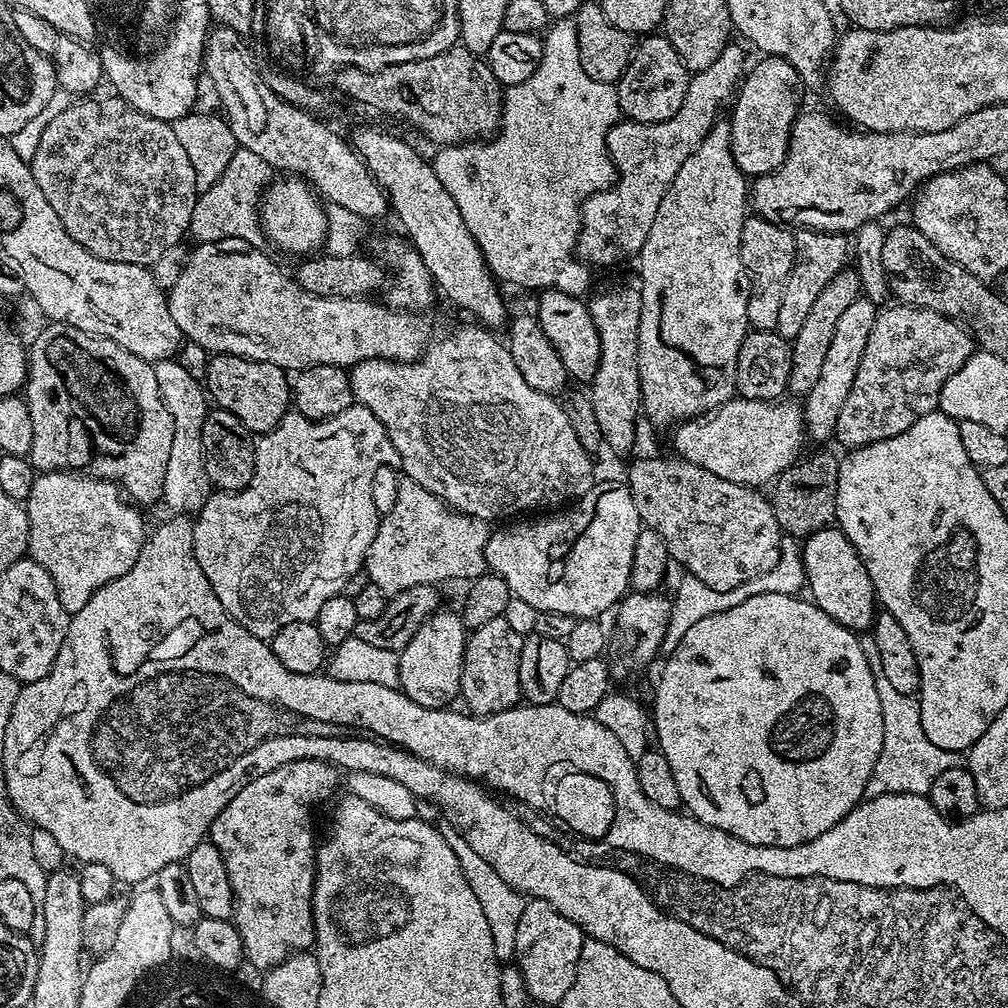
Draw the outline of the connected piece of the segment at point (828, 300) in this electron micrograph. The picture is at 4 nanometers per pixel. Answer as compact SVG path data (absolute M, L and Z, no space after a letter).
M852 266L844 267L832 279L830 286L826 286L826 290L822 290L822 294L818 294L818 299L810 309L810 315L802 325L802 330L798 330L798 334L790 341L792 345L792 369L790 370L788 392L793 397L803 398L810 394L810 390L814 390L818 377L822 375L822 365L826 359L830 342L834 338L834 326L838 326L838 317L842 315L842 310L846 310L846 306L850 306L850 302L861 299L861 296L859 274Z

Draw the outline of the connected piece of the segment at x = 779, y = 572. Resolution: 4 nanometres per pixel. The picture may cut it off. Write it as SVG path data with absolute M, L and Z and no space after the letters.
M792 538L781 539L780 557L774 566L774 570L764 572L758 578L754 578L734 590L714 590L710 586L706 586L706 582L702 582L693 576L684 574L681 577L680 585L676 588L676 596L674 595L671 599L672 613L670 614L668 629L664 635L663 651L665 653L673 652L680 644L682 634L686 634L686 630L690 630L690 626L695 626L698 623L698 618L706 618L706 614L718 614L722 610L730 610L730 606L738 606L738 602L746 602L746 598L767 592L795 596L801 591L799 588L803 589L806 584L802 548Z

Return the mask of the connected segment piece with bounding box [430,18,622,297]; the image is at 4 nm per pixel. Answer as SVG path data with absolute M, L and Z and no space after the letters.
M557 19L542 39L544 53L538 70L534 70L526 82L511 85L504 92L504 113L500 115L500 127L495 135L479 142L441 147L430 163L434 174L438 174L438 182L446 186L450 198L458 205L462 219L470 234L474 234L474 242L478 242L488 269L497 281L535 290L556 288L559 292L583 297L589 291L590 268L575 253L580 208L587 196L613 187L617 175L608 153L608 132L620 123L622 113L615 87L594 82L594 78L582 70L575 19Z

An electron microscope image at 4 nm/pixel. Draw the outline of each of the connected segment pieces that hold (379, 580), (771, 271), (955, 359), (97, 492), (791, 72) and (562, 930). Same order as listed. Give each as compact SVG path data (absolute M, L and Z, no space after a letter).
M400 478L396 484L396 497L392 500L392 509L383 513L378 534L374 542L370 542L363 569L369 572L371 584L378 586L378 590L382 590L389 598L398 595L402 590L410 590L410 586L440 586L443 585L443 580L471 582L485 575L488 568L484 551L489 535L489 521L462 514L448 507L434 494L430 494L426 486L418 486L418 482Z
M749 215L742 226L740 261L750 287L748 294L748 322L756 330L775 329L778 310L782 306L782 290L790 278L792 263L796 257L796 238L793 229L763 220L761 216Z
M895 307L876 313L874 330L870 330L858 374L854 374L851 399L864 408L901 408L908 416L840 416L834 440L844 450L894 438L910 430L918 418L937 411L946 378L972 357L974 337L961 321L925 308Z
M76 470L42 472L35 477L33 489L26 501L28 509L28 550L27 555L48 571L58 592L58 602L62 602L68 613L82 610L86 602L102 586L122 578L134 562L138 562L138 550L142 550L146 527L140 517L141 509L129 502L123 491L111 480L102 480L91 474L81 474Z
M764 56L760 60L741 81L730 115L735 164L750 178L763 176L783 164L788 153L789 136L801 111L804 94L800 75L790 62L777 56Z
M529 899L522 910L522 918L518 918L518 938L516 939L516 951L514 953L514 964L520 968L525 978L526 990L529 991L531 999L537 1004L559 1005L560 1000L566 997L566 992L573 986L576 976L576 965L586 937L584 931L566 914L558 914L554 906L545 900Z

